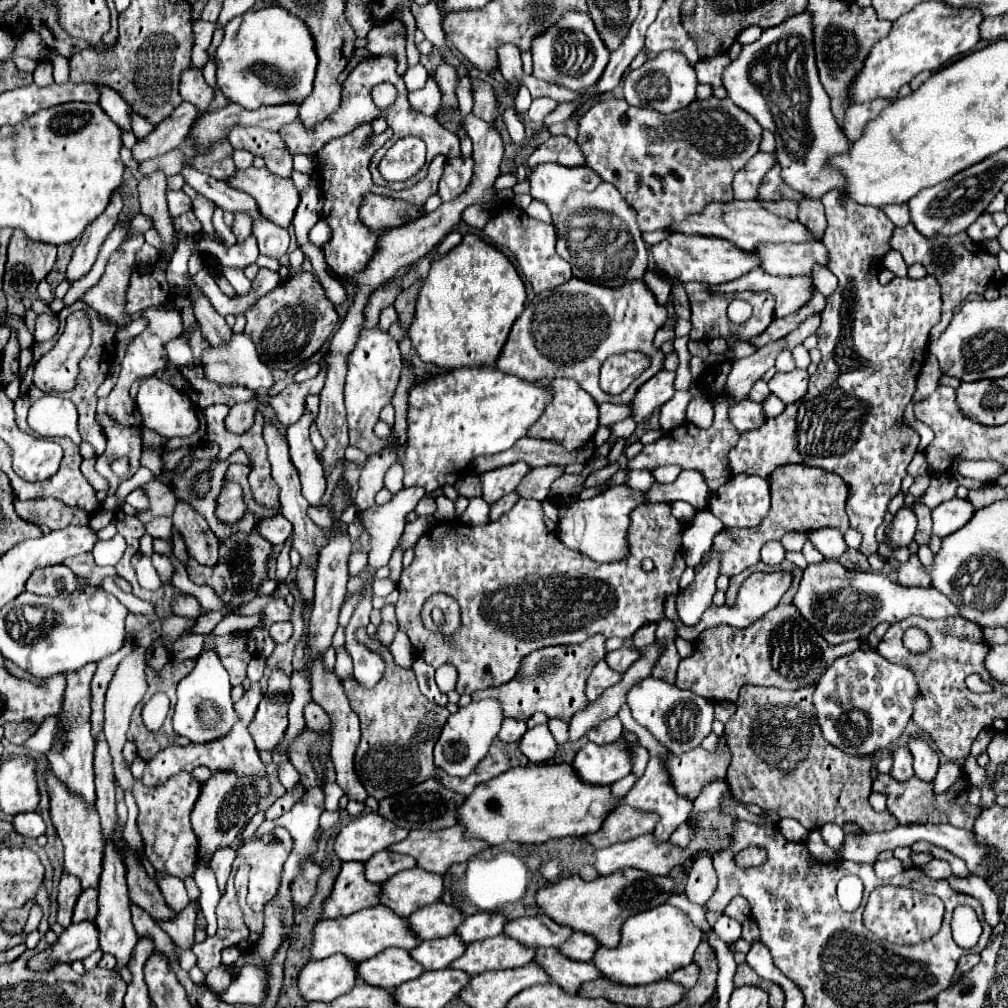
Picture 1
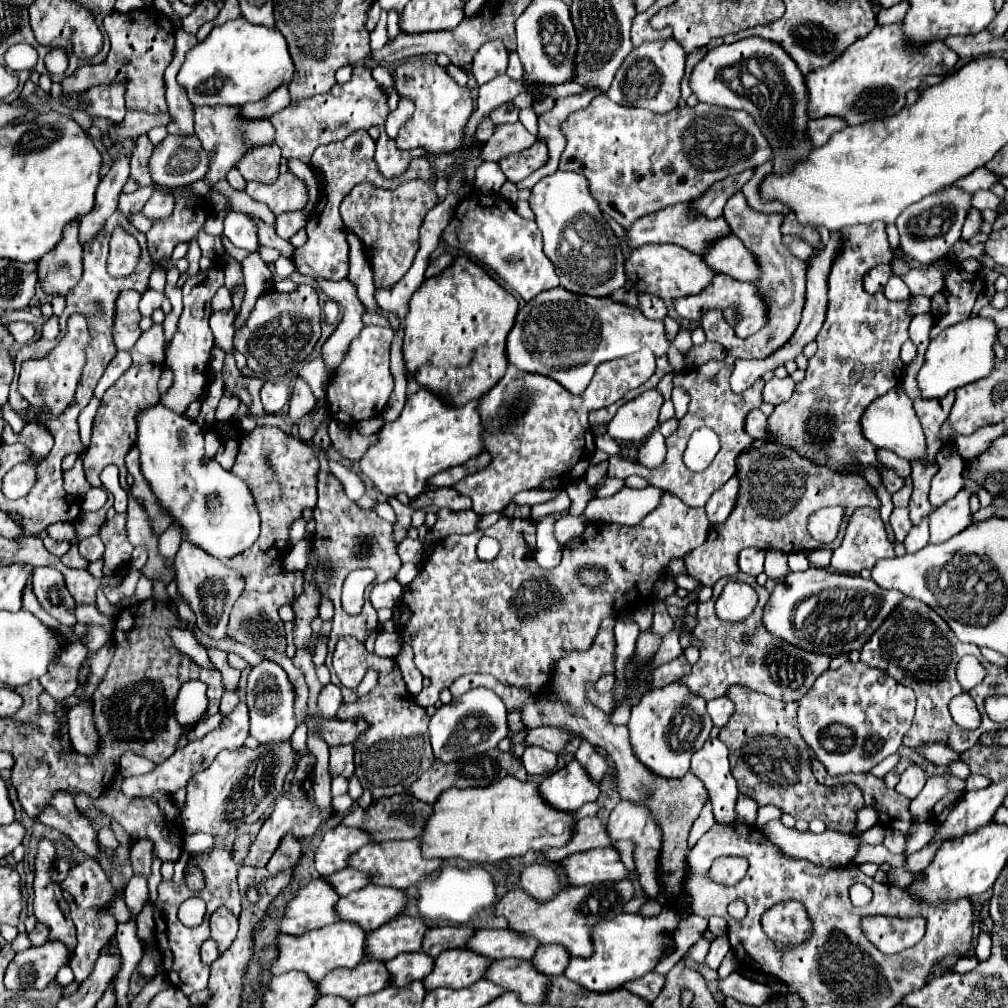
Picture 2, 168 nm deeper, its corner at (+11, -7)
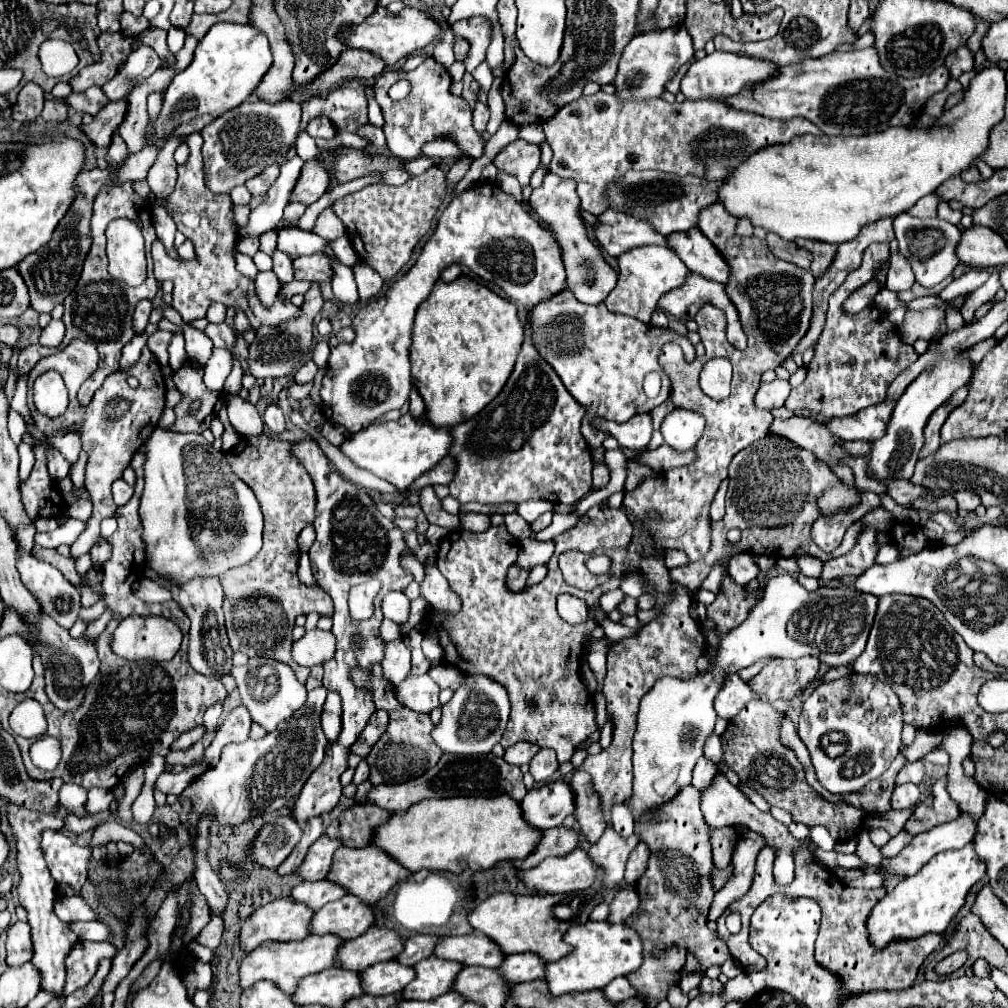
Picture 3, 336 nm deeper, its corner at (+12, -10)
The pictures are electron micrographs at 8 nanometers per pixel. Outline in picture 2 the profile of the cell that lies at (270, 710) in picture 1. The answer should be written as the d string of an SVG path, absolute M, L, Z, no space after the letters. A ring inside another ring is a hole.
M267 660L259 666L253 666L253 670L249 674L249 684L247 684L247 706L249 706L249 716L251 716L249 736L253 736L259 744L289 740L293 730L297 728L295 718L293 718L291 684L287 680L285 670L271 660Z

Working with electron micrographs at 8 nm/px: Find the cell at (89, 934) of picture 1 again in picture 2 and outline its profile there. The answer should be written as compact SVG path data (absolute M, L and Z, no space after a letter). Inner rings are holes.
M49 940L43 946L33 946L29 950L17 952L5 972L7 988L35 988L43 990L49 982L55 980L57 970L65 966L71 958L71 952L63 942Z

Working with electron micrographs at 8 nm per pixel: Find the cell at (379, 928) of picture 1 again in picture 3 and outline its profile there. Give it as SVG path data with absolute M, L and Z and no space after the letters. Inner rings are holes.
M310 935L310 937L304 937L302 941L288 941L288 943L266 941L258 945L254 951L250 951L240 963L240 969L238 969L240 987L248 989L256 981L266 979L266 981L272 981L284 993L294 991L294 983L298 983L298 979L324 971L326 967L334 967L340 945L342 945L342 939L338 939L336 935L322 935L322 937Z

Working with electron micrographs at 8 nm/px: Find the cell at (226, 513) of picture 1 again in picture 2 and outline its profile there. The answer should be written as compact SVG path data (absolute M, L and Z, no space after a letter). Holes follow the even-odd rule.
M161 402L145 408L137 414L137 448L141 450L143 476L149 480L151 490L163 504L163 508L173 516L173 520L181 522L181 528L187 534L185 540L197 544L215 558L233 558L235 554L241 554L255 544L255 540L259 538L259 514L253 496L243 480L223 470L217 462L203 464L203 430L197 422L179 416L177 412L165 408Z

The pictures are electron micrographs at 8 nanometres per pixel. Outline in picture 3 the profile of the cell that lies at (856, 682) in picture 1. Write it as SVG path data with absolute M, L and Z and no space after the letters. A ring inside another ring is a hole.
M850 673L812 691L800 713L798 735L810 753L820 785L834 795L844 795L860 791L890 767L902 747L902 723L898 695L886 683L878 683L872 675ZM832 735L840 735L840 745L832 745ZM826 747L842 747L842 753L828 755Z

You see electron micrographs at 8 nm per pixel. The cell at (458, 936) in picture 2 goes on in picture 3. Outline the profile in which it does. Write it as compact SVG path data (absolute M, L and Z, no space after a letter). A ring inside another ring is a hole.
M414 935L414 937L406 939L404 949L396 955L396 961L402 963L402 965L412 967L414 963L432 955L436 939L438 939L436 935Z

